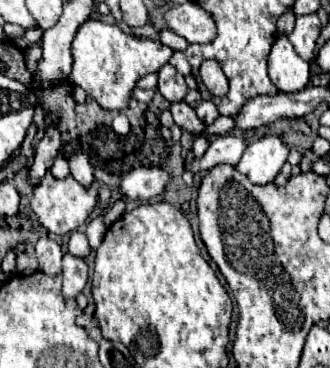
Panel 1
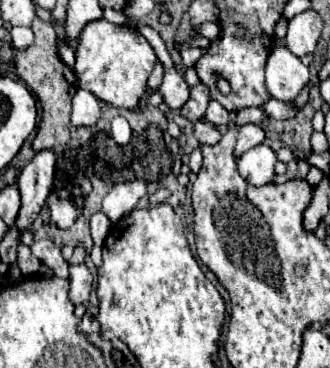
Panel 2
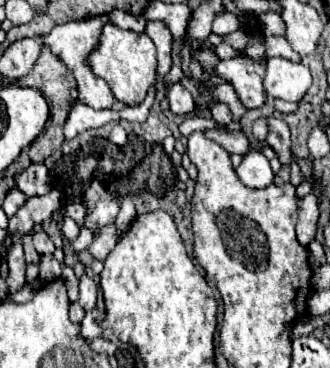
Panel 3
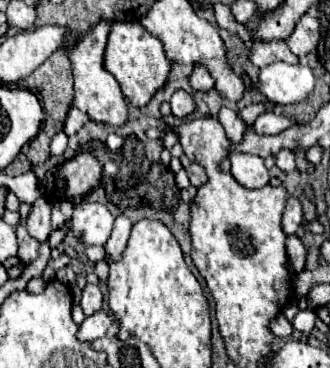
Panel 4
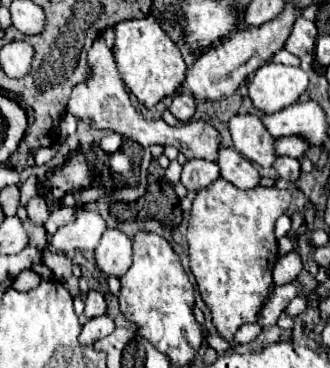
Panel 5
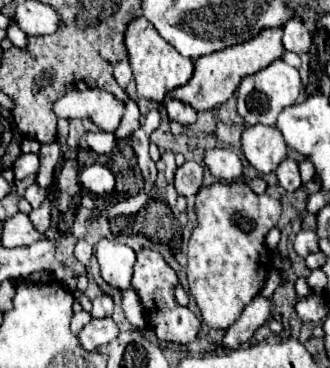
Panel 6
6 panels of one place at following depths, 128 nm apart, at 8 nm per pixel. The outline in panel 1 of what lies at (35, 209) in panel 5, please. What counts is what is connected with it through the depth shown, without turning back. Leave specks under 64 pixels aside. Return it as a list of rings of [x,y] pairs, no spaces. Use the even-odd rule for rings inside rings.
[[[48,236],[40,238],[36,242],[36,254],[38,254],[38,262],[40,262],[40,270],[48,276],[58,276],[62,272],[62,252],[60,246],[50,240]]]

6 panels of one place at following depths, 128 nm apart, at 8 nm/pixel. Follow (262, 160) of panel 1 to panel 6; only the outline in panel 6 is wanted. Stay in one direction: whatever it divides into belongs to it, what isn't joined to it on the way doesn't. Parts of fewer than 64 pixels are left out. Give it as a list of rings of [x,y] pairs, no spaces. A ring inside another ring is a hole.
[[[214,148],[204,152],[204,166],[216,180],[232,182],[234,178],[242,176],[242,164],[234,150],[230,148]]]

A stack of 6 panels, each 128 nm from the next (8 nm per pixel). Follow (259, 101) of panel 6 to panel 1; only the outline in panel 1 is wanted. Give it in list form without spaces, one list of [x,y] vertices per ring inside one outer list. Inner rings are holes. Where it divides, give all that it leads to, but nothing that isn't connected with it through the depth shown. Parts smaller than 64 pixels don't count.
[[[284,34],[270,50],[268,76],[280,92],[300,92],[310,80],[310,64],[296,54]]]

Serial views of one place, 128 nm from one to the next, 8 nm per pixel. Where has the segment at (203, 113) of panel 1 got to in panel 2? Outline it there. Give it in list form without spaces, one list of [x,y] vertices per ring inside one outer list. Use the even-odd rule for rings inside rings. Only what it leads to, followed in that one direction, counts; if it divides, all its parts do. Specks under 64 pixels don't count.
[[[210,102],[208,110],[206,110],[206,120],[212,122],[214,126],[226,126],[230,120],[232,120],[232,114],[218,102]]]

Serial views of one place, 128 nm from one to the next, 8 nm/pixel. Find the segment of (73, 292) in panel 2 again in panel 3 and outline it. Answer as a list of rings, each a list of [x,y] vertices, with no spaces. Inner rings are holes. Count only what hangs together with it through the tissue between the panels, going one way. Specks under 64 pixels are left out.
[[[82,276],[78,304],[88,312],[88,310],[92,310],[96,306],[96,298],[98,298],[98,286],[88,276]]]

